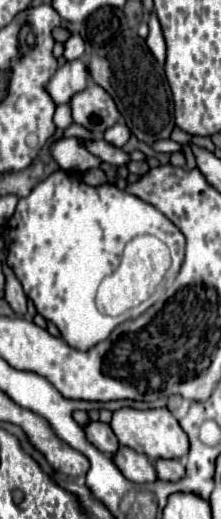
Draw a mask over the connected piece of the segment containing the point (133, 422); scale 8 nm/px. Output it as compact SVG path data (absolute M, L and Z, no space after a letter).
M120 408L114 412L110 426L122 446L128 446L140 454L146 454L150 460L180 458L182 454L188 452L188 436L180 428L178 420L166 408L154 408L154 410Z

